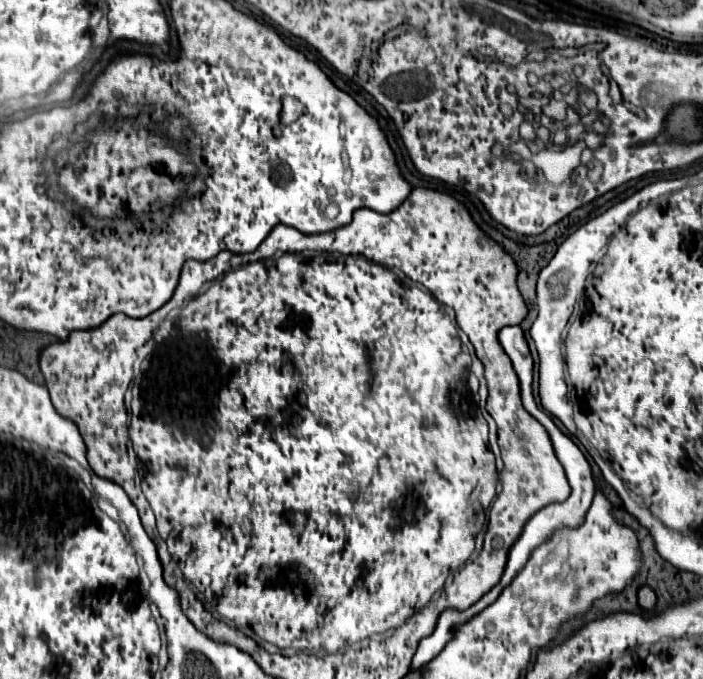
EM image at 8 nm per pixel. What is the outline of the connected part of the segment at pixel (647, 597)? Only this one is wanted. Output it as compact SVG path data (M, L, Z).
M641 586L639 592L637 592L637 596L639 596L639 604L641 604L641 608L645 608L645 610L651 610L651 608L655 606L655 602L657 602L655 592L653 592L649 586Z

